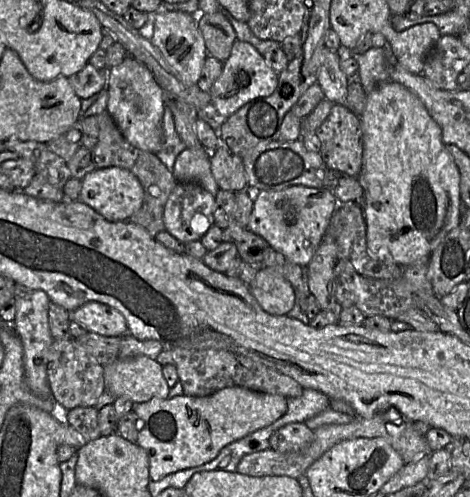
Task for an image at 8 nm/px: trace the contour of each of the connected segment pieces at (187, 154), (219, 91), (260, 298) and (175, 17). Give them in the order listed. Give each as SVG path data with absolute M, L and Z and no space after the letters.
M186 148L176 158L173 174L178 182L194 182L207 189L212 195L220 190L212 170L210 153L203 149Z
M236 39L221 75L210 90L215 112L226 119L248 102L270 96L277 88L278 75L252 44Z
M280 265L260 269L249 290L264 311L271 315L287 315L295 305L296 295L291 283L284 277Z
M167 11L154 16L151 43L158 49L177 78L185 85L197 84L205 59L208 56L205 40L198 27L197 18L182 11Z

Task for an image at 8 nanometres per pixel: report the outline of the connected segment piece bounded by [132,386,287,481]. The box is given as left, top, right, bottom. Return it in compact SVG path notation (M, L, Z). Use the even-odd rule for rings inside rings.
M234 386L221 389L206 397L192 397L185 394L167 399L154 397L147 402L134 403L132 411L139 418L137 444L148 456L150 479L159 481L177 471L208 463L227 445L271 425L286 413L287 398Z

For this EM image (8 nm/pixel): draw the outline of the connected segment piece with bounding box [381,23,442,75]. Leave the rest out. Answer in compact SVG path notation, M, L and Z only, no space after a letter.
M423 23L397 32L391 25L381 33L390 44L395 63L413 74L423 75L425 63L437 42L442 37L433 23Z

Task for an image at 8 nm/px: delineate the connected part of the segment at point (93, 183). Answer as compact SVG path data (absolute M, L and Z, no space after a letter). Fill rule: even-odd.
M120 167L95 169L81 180L79 200L99 213L108 222L123 222L137 213L144 201L144 191L138 178Z

